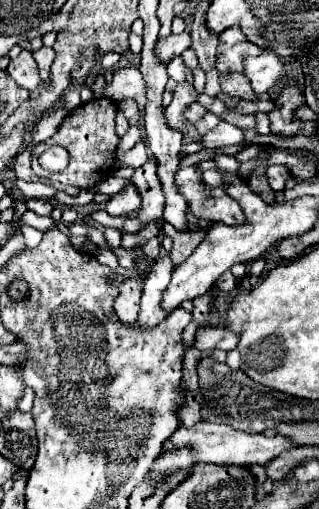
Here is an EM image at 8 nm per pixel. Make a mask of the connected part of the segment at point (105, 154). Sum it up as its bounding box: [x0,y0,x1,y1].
[32,97,120,189]

